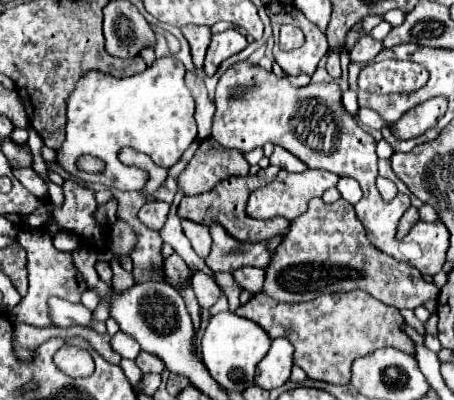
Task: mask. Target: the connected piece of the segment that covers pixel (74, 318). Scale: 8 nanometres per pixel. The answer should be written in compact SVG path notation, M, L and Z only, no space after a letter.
M53 297L53 299L49 299L49 313L51 313L53 325L59 325L59 327L83 325L83 327L91 327L97 333L105 331L105 323L95 321L93 313L79 303L67 303L63 299Z

